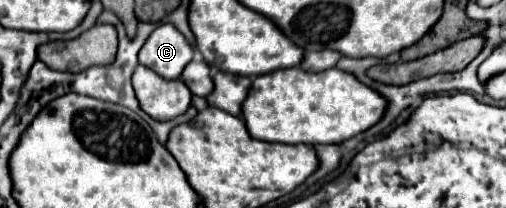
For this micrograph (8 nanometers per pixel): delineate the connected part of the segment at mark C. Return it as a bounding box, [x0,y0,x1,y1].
[138,24,194,80]

